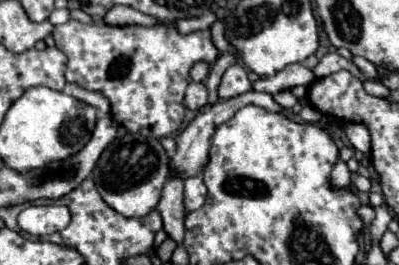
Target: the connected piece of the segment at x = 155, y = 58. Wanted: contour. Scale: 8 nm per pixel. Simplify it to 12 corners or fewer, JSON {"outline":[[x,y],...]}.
{"outline":[[67,21],[65,79],[151,139],[177,133],[211,31]]}

